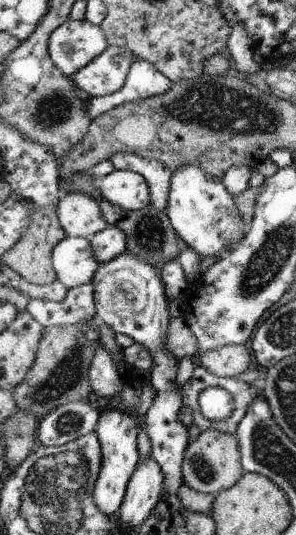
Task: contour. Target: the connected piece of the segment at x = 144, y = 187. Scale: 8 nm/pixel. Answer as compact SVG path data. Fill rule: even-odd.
M114 170L95 179L94 185L106 201L120 209L139 210L150 205L149 182L138 172Z

